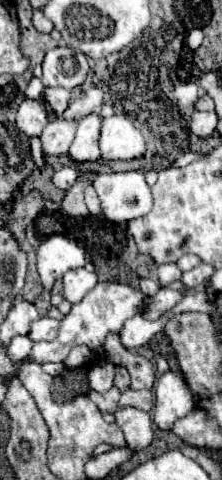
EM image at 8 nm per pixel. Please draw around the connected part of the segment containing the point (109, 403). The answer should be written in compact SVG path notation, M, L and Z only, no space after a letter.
M111 387L107 393L99 395L99 393L95 393L95 391L91 390L88 397L93 403L97 403L97 407L99 407L101 411L109 411L109 413L113 413L113 411L117 409L117 403L119 403L119 397L121 397L121 391L119 391L117 387Z

